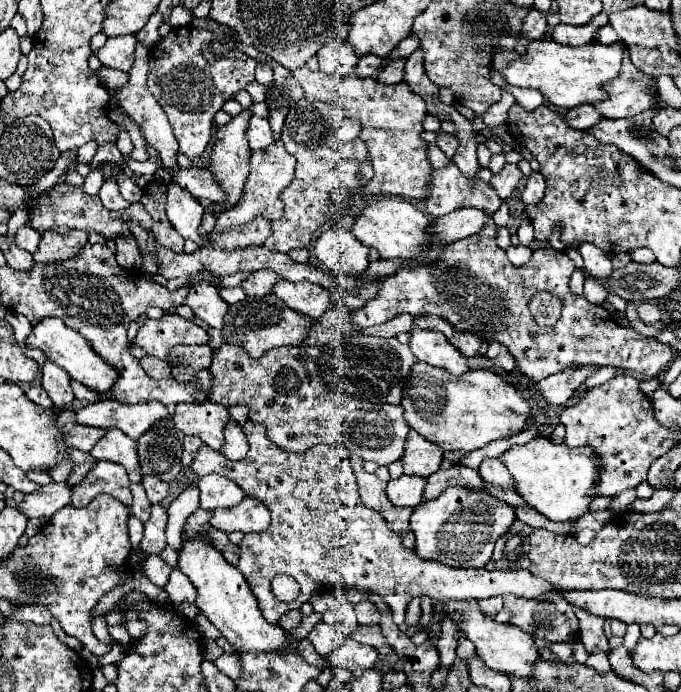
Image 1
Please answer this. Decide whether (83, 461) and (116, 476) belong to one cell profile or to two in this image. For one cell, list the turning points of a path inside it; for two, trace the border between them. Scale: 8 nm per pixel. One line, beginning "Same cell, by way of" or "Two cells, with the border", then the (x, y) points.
Two cells, with the border (73, 486), (81, 483), (99, 460)

